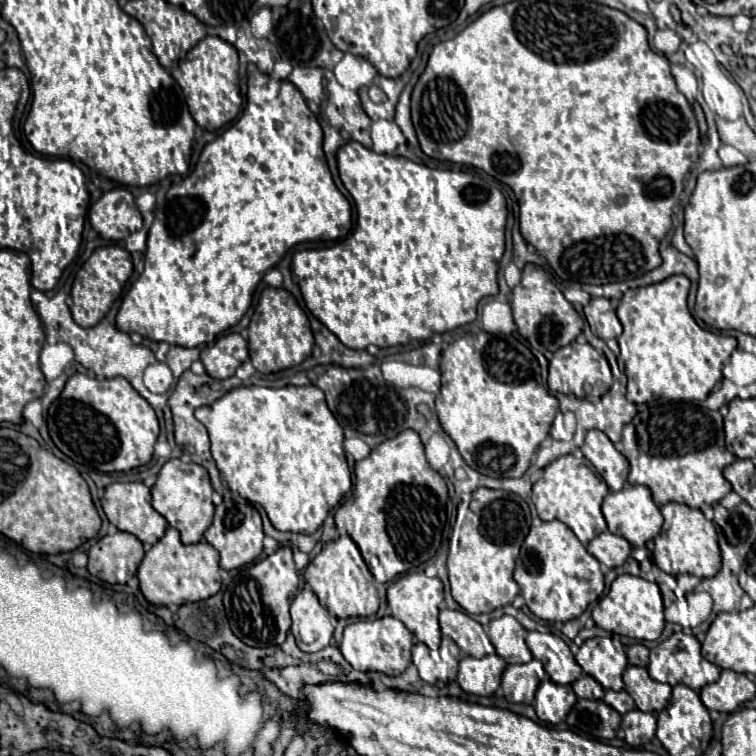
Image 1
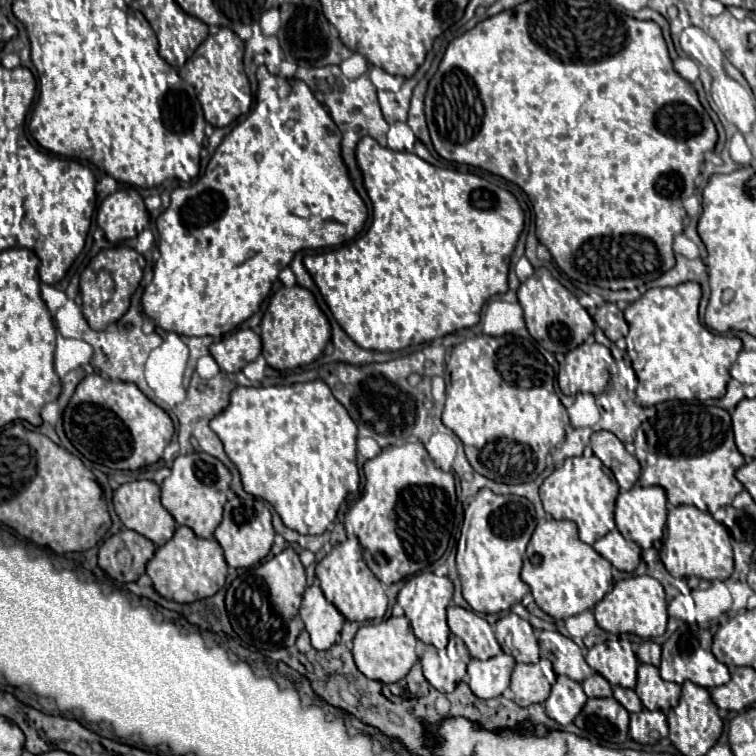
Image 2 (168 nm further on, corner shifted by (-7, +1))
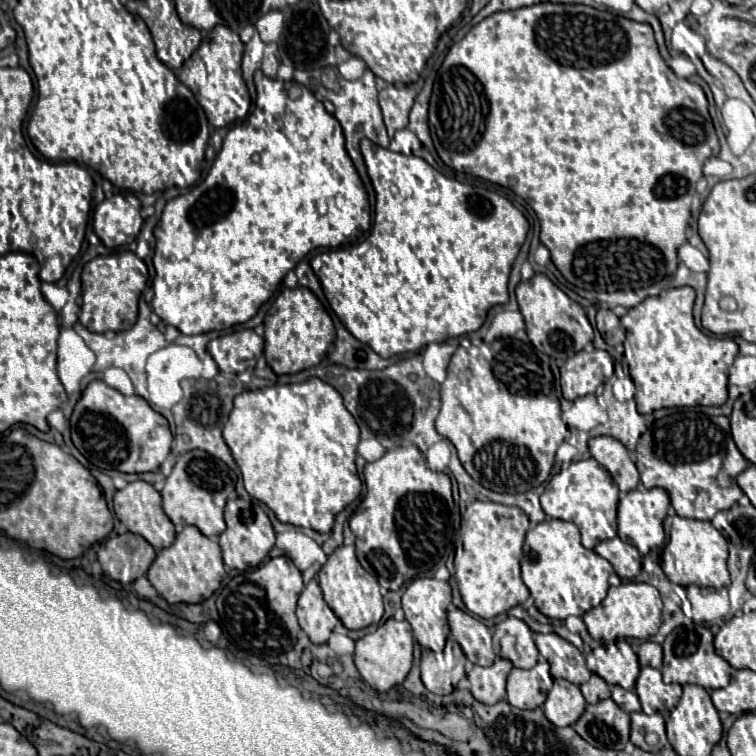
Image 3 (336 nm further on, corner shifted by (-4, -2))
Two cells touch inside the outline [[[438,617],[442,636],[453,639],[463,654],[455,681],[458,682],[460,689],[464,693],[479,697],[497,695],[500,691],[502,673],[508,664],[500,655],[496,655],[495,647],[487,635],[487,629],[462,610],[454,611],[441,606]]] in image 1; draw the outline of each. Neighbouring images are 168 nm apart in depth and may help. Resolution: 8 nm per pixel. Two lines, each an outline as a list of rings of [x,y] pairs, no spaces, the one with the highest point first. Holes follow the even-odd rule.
[[[441,606],[438,617],[442,636],[453,639],[464,656],[481,658],[496,653],[487,629],[468,613]]]
[[[496,653],[481,658],[463,655],[455,682],[458,682],[464,693],[479,697],[497,695],[502,673],[507,665],[505,659]]]

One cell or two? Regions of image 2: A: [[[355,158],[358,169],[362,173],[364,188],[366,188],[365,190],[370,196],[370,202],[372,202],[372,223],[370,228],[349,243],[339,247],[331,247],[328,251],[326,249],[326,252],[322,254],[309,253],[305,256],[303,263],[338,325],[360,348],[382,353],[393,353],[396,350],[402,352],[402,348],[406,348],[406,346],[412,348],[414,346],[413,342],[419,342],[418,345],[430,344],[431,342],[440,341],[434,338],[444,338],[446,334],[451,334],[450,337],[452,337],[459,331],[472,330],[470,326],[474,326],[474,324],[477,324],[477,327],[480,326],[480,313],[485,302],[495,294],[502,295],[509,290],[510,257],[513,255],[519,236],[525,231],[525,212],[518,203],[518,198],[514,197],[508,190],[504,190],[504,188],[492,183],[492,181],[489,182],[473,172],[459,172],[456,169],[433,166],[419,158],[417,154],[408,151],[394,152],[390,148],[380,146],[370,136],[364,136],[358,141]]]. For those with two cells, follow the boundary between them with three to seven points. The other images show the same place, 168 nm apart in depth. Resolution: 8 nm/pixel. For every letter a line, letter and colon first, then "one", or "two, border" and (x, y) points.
A: one

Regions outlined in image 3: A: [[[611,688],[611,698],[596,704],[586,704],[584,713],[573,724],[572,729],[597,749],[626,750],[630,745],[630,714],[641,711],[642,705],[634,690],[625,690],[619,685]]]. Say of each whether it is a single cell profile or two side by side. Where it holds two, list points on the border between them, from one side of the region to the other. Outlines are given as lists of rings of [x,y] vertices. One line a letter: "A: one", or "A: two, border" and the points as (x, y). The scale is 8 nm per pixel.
A: two, border (609, 698), (612, 698), (629, 714)

